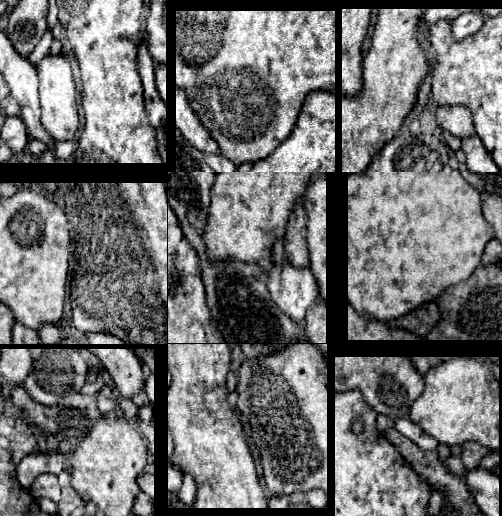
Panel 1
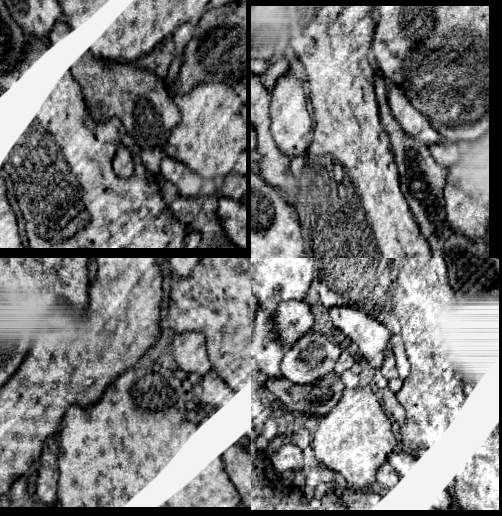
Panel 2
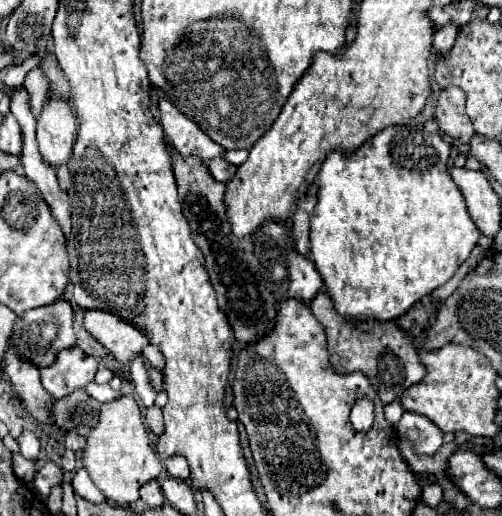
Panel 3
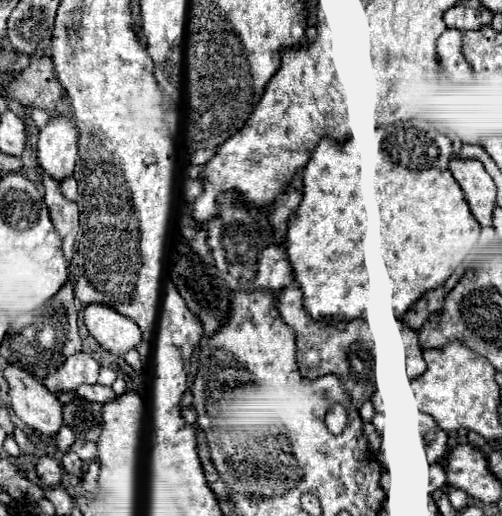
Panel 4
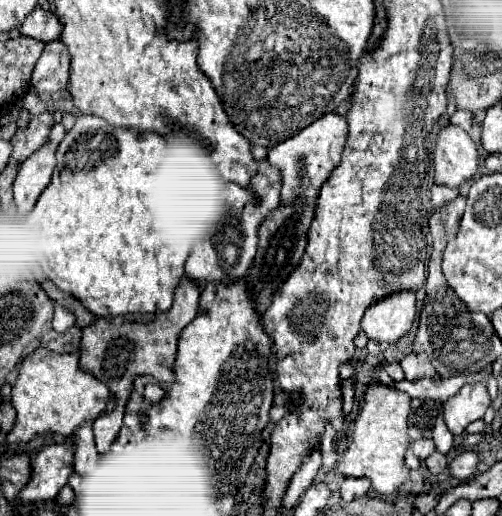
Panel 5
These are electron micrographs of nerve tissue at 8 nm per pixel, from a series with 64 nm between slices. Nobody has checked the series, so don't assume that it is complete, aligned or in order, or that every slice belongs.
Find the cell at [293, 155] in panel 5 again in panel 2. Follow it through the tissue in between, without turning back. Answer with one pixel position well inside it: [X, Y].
[410, 119]

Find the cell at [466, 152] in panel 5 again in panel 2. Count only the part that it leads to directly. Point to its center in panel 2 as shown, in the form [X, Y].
[292, 126]

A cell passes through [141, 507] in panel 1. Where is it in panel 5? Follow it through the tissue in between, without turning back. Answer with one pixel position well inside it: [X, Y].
[351, 488]

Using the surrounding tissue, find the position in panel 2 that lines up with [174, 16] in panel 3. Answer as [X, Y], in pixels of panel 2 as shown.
[404, 14]

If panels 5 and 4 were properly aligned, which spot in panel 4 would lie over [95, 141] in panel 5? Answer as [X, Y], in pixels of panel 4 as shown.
[406, 139]

